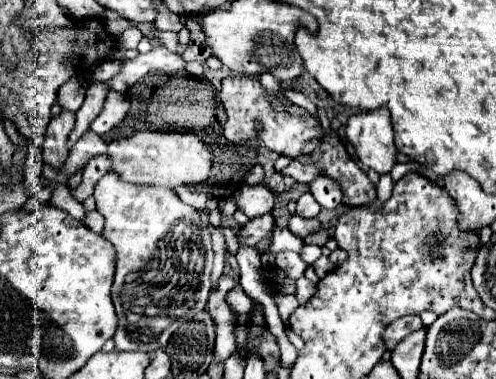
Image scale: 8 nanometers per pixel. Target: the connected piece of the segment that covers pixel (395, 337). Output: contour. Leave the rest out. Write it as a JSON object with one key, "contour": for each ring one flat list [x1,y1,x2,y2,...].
{"contour":[[405,315,405,317,399,317,395,321,391,321,383,333,383,341,385,341,385,349,393,349,405,335,413,333,413,331,419,331,423,327,419,315]]}

